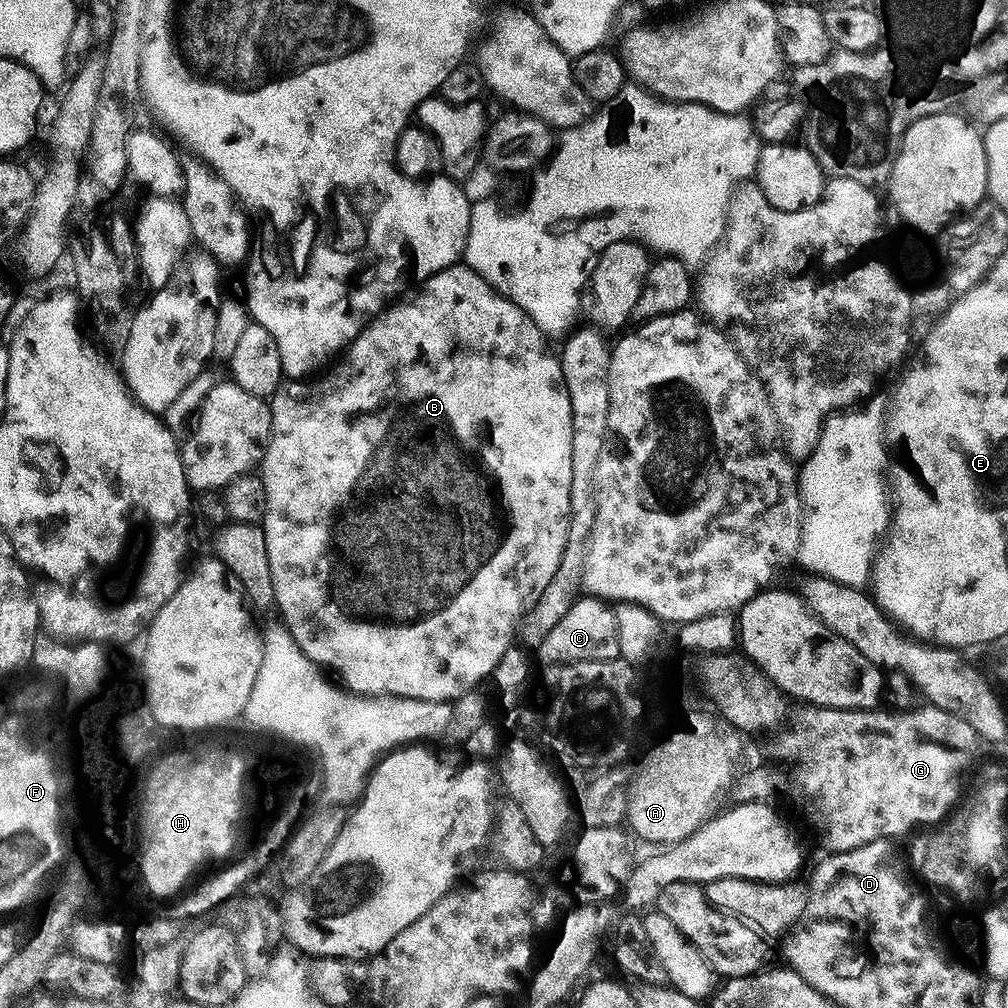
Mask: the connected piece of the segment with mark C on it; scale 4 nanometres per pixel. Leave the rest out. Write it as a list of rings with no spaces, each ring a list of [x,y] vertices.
[[[595,598],[577,599],[576,605],[546,634],[538,649],[540,660],[548,666],[576,662],[598,662],[621,659],[619,648],[618,618],[611,603]]]

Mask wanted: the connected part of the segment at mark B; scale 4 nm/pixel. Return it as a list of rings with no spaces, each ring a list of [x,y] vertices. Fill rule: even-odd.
[[[459,263],[444,272],[439,272],[436,276],[431,276],[411,294],[405,295],[399,302],[393,303],[387,310],[381,312],[368,325],[367,330],[354,341],[352,347],[347,349],[343,359],[331,371],[324,374],[329,376],[321,375],[315,381],[317,384],[313,388],[308,382],[288,382],[275,396],[271,397],[272,443],[264,454],[262,465],[262,479],[266,486],[266,518],[262,527],[266,538],[266,554],[270,556],[270,574],[274,578],[276,608],[278,613],[280,612],[278,616],[293,636],[294,642],[301,648],[302,654],[321,670],[327,670],[333,677],[340,676],[339,683],[349,693],[360,698],[397,696],[402,699],[449,703],[459,700],[467,692],[479,689],[514,646],[530,605],[541,592],[546,590],[546,586],[554,582],[556,576],[561,575],[563,568],[560,567],[563,566],[564,555],[568,552],[568,535],[574,531],[570,510],[570,500],[574,490],[574,410],[568,388],[564,385],[564,371],[560,365],[560,356],[552,353],[548,349],[548,344],[550,344],[549,337],[544,335],[544,331],[539,329],[514,301],[508,300],[502,293],[491,288],[477,272]]]

